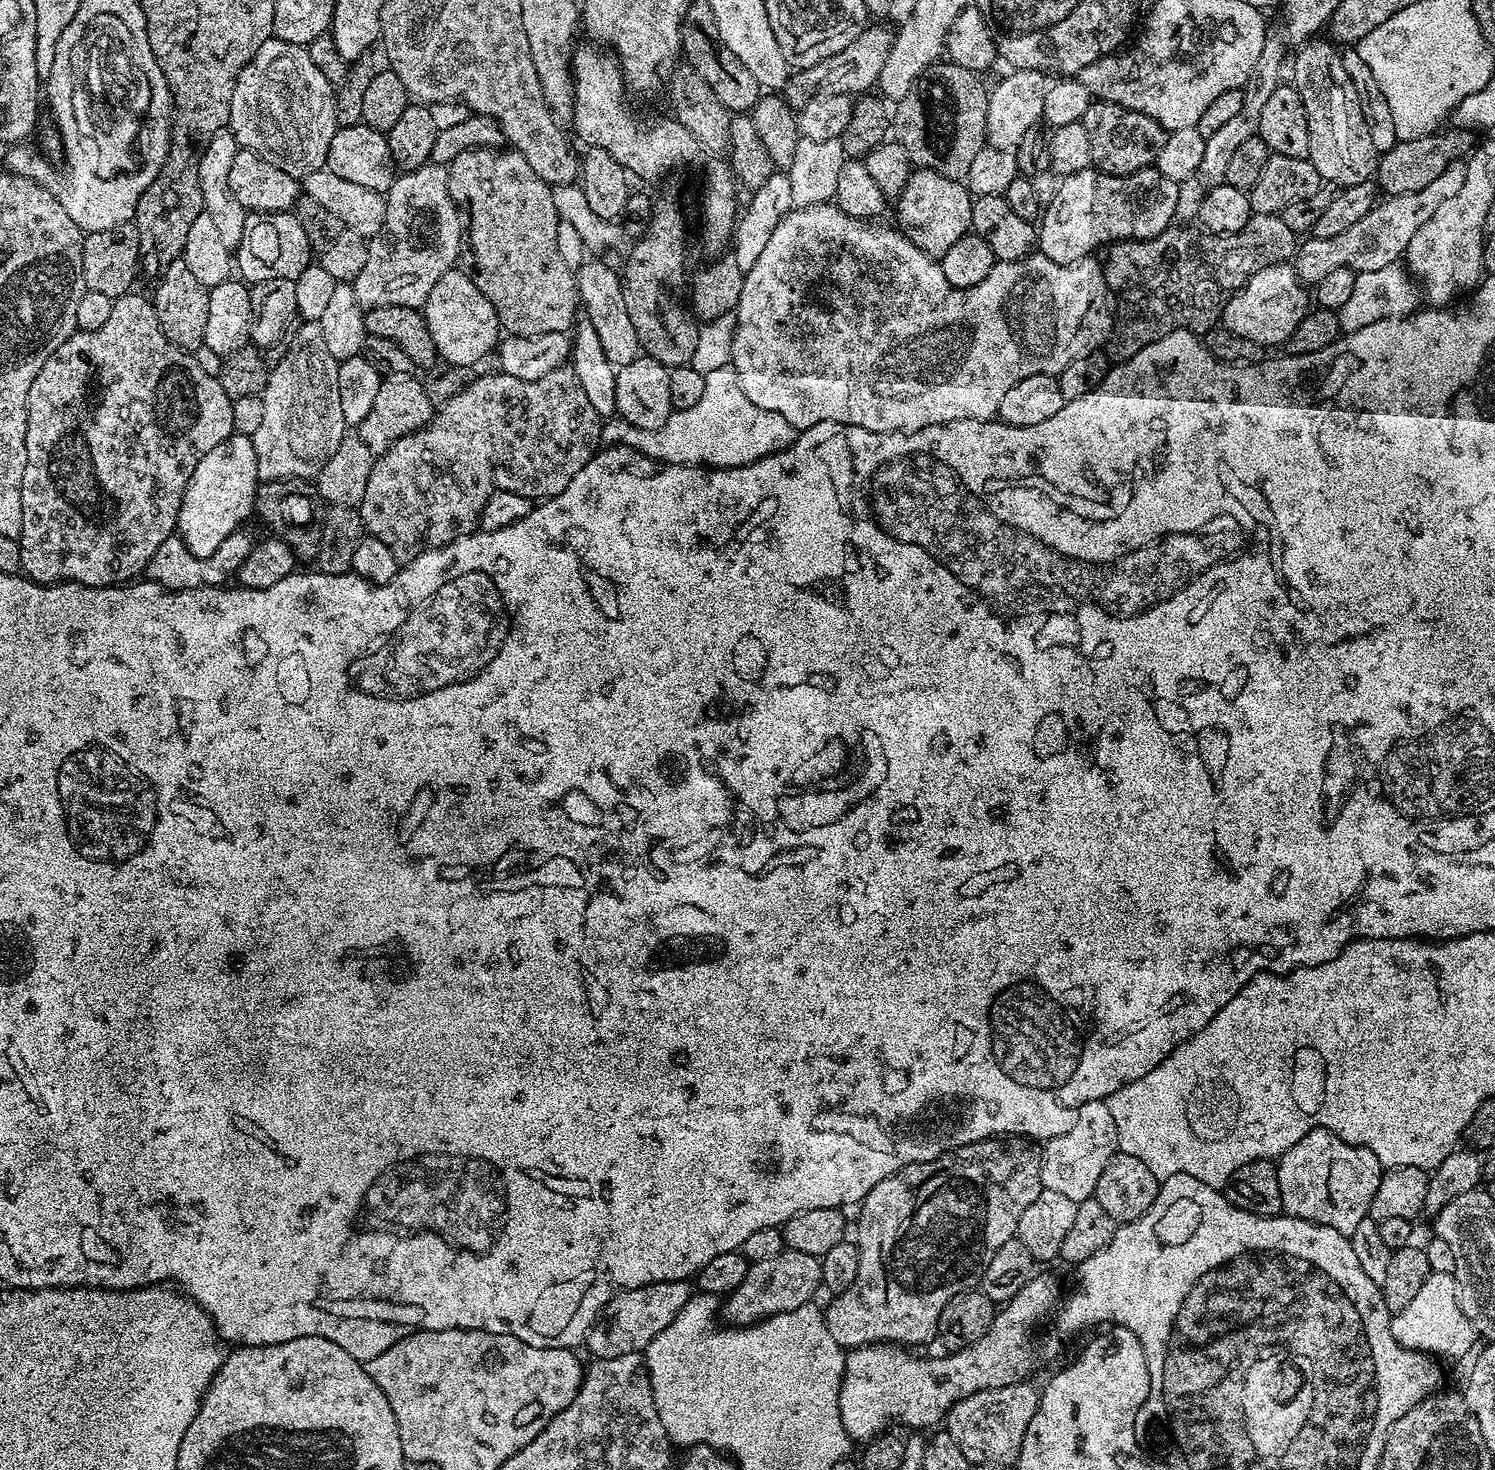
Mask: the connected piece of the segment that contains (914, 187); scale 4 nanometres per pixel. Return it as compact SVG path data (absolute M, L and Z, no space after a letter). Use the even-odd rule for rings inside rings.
M916 168L902 194L895 197L895 223L905 238L918 246L918 250L939 258L946 254L946 250L950 250L950 246L954 246L954 242L958 242L958 238L969 235L973 199L967 183L951 180L929 168Z

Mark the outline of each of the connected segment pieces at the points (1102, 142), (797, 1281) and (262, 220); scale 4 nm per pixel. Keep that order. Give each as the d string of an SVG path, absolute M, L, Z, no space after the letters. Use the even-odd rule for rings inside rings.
M1096 100L1089 106L1083 121L1086 134L1090 138L1090 158L1095 171L1111 176L1129 176L1143 168L1155 165L1158 150L1162 150L1166 129L1154 118L1138 114L1138 110L1124 108L1121 104L1111 104Z
M793 1248L787 1249L774 1258L749 1264L746 1278L738 1290L729 1292L722 1304L722 1316L729 1325L747 1326L767 1316L782 1314L786 1310L798 1310L798 1306L813 1303L816 1291L822 1288L822 1266L820 1257L802 1254Z
M295 211L287 212L248 212L246 226L242 230L242 242L234 249L234 268L239 279L249 285L258 282L270 282L270 278L286 278L296 280L308 264L313 263L314 253L310 246L310 238L306 238L302 225L298 223Z

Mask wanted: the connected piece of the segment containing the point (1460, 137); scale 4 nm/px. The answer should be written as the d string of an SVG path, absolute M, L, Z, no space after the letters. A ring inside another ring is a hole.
M1449 127L1449 132L1437 130L1430 136L1419 136L1417 140L1397 140L1395 146L1379 157L1376 166L1375 183L1381 193L1388 196L1410 194L1430 186L1446 166L1463 161L1477 147L1477 133L1470 128Z

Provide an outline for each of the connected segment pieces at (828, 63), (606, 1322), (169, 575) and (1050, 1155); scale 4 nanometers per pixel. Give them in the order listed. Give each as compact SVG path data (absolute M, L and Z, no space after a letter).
M866 26L846 50L838 50L830 58L818 62L809 68L801 68L793 71L789 75L787 84L782 89L782 95L788 104L794 110L799 110L810 98L815 96L825 96L826 94L864 94L877 87L882 66L886 66L886 58L890 54L890 46L894 39L893 29L872 28Z
M688 1280L654 1282L645 1288L626 1288L616 1293L604 1309L601 1317L588 1332L583 1347L588 1348L589 1357L597 1360L622 1358L622 1354L643 1353L645 1348L678 1318L686 1302L694 1295Z
M238 530L210 554L210 558L198 558L190 554L186 542L178 534L170 535L162 546L158 546L158 551L154 553L154 558L150 558L146 569L147 579L153 580L156 584L161 584L169 592L181 592L182 590L198 590L199 588L219 588L227 585L235 577L236 571L246 562L246 554L250 554L254 537L245 530Z
M1102 1100L1086 1102L1076 1112L1074 1122L1066 1134L1058 1134L1043 1145L1040 1154L1040 1187L1045 1192L1063 1194L1075 1204L1095 1197L1098 1178L1106 1170L1106 1162L1115 1156L1118 1149L1118 1134L1114 1118L1107 1103Z

